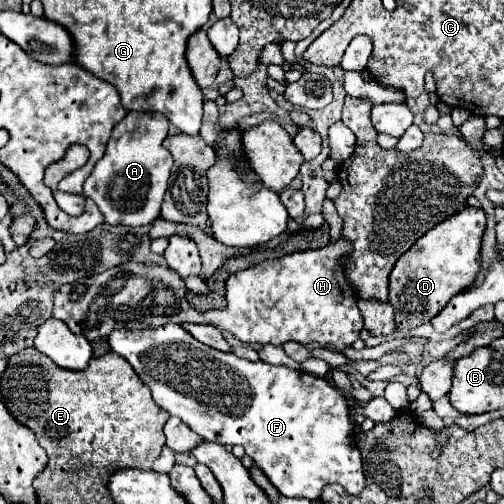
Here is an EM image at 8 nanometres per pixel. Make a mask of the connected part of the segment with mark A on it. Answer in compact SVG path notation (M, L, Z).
M129 111L125 119L113 127L105 155L97 161L85 181L85 197L97 203L105 223L141 227L159 217L173 167L173 155L163 147L167 127L169 121L161 113L143 111Z

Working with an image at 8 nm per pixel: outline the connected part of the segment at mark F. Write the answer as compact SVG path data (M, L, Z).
M167 323L163 327L157 327L157 329L137 329L137 331L131 331L131 329L117 329L109 335L109 345L111 345L111 351L119 353L121 357L125 357L131 367L135 369L135 373L141 377L141 381L151 389L153 393L153 399L155 403L165 409L169 415L177 415L181 421L185 421L197 435L201 435L203 439L207 441L215 441L215 443L221 443L221 445L241 445L245 449L245 453L255 461L257 467L261 467L265 471L265 475L271 479L271 483L281 491L281 495L285 497L307 497L307 499L319 499L323 487L327 483L339 483L343 485L349 493L361 493L365 489L365 471L363 471L363 459L361 459L361 453L357 451L355 443L353 443L353 419L351 419L351 409L349 409L349 403L347 399L343 397L343 393L333 387L327 379L321 379L321 377L313 377L309 373L303 373L303 371L295 371L295 369L289 369L285 365L269 365L265 361L247 361L247 359L239 359L237 355L233 353L221 353L221 351L215 351L215 349L209 349L207 345L201 345L193 335L189 335L181 325L175 325L175 323Z

